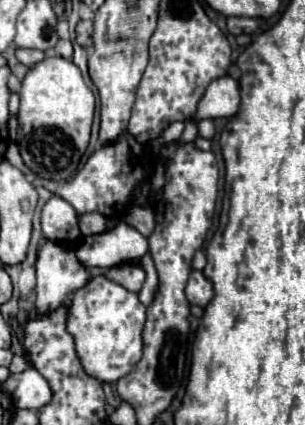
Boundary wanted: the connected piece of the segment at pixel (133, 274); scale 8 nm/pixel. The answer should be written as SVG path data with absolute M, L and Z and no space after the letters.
M123 263L119 267L113 267L107 271L107 279L123 285L125 289L139 293L139 289L143 287L145 281L145 271L141 269L139 263Z

